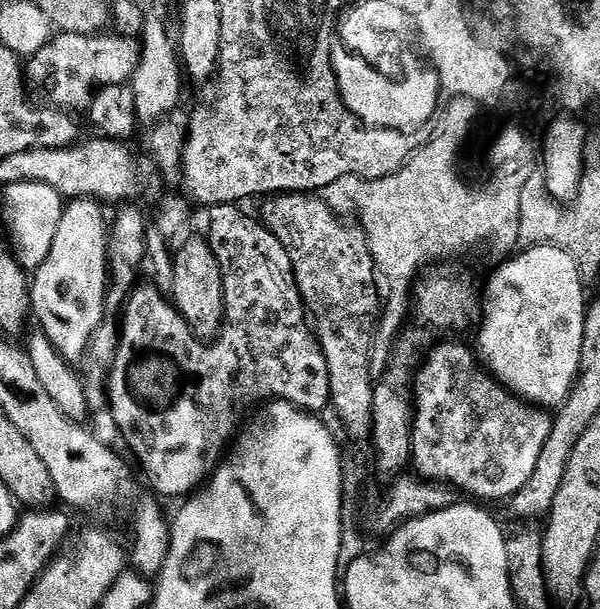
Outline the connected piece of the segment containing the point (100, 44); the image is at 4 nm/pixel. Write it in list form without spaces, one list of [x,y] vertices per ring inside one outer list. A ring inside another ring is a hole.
[[[103,32],[98,36],[94,34],[65,34],[56,33],[51,42],[28,63],[25,78],[32,87],[35,86],[44,94],[50,105],[68,112],[75,110],[86,111],[90,107],[91,99],[95,97],[97,88],[109,85],[121,85],[130,83],[131,77],[139,66],[141,46],[134,38],[124,38],[123,35],[114,32]]]

